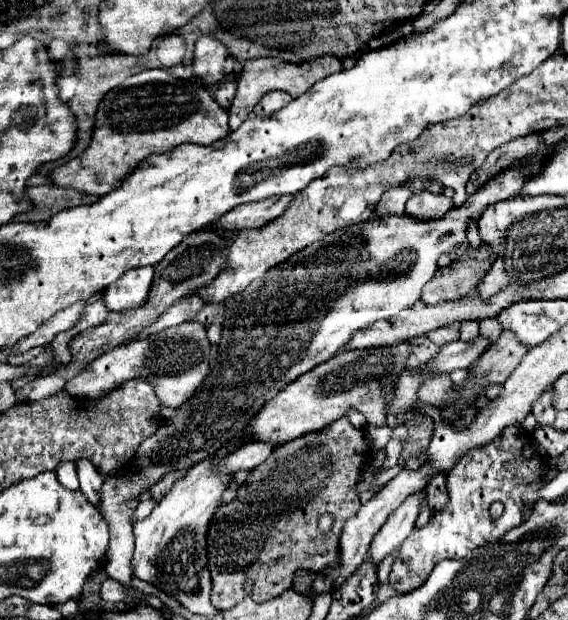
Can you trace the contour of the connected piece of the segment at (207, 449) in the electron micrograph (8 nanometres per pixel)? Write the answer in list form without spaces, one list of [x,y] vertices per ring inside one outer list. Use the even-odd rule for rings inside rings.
[[[544,144],[534,154],[526,156],[524,160],[516,160],[496,178],[490,178],[476,194],[472,194],[462,208],[450,210],[444,218],[438,220],[414,220],[406,214],[386,214],[382,218],[372,218],[368,222],[352,224],[348,228],[340,228],[332,234],[328,234],[324,240],[314,242],[294,256],[290,256],[286,262],[270,268],[266,276],[252,282],[244,292],[234,294],[230,302],[226,304],[226,312],[242,312],[242,316],[258,314],[258,324],[254,326],[234,326],[224,328],[222,338],[218,342],[216,350],[216,366],[206,376],[206,382],[192,394],[184,406],[176,410],[176,416],[162,422],[156,434],[146,438],[140,448],[136,450],[134,460],[126,468],[124,474],[104,476],[104,484],[100,490],[100,514],[110,526],[110,548],[106,554],[106,572],[110,578],[122,582],[124,586],[130,586],[132,582],[132,570],[130,570],[130,558],[132,558],[132,514],[138,506],[138,498],[142,492],[146,492],[152,484],[156,484],[164,474],[170,474],[172,470],[190,470],[192,466],[200,464],[202,460],[210,458],[212,454],[224,454],[226,442],[240,436],[248,422],[258,414],[258,410],[272,400],[284,386],[294,382],[298,376],[310,372],[318,364],[326,362],[344,346],[350,342],[352,334],[356,330],[362,330],[364,326],[392,318],[398,312],[410,308],[424,288],[424,284],[434,276],[434,270],[438,268],[438,256],[448,254],[454,250],[460,242],[464,242],[464,228],[470,218],[480,218],[484,208],[488,204],[496,204],[500,200],[512,198],[522,190],[524,178],[536,170],[538,162],[548,154],[552,146]]]

